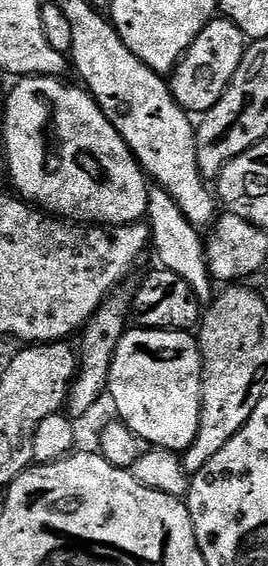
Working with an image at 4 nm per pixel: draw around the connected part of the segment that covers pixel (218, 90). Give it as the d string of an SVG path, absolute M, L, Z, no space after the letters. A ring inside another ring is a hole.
M224 17L213 18L199 33L199 37L195 37L187 53L171 72L173 96L182 109L190 113L211 110L231 85L241 64L241 58L245 56L246 46L247 36L239 25Z

